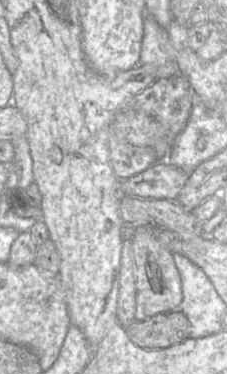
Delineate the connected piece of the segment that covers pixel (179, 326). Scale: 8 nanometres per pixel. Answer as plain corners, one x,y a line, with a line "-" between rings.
174,310
134,321
125,331
135,345
155,350
168,348
189,338
190,324
182,311

